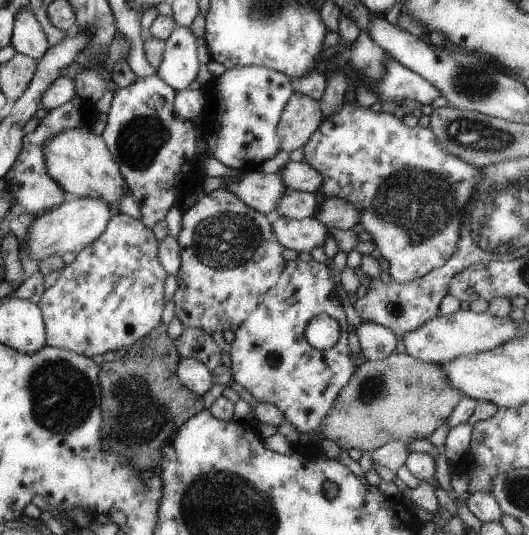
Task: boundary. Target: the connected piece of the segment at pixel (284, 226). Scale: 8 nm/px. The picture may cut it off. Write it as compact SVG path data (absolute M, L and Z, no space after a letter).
M276 216L271 227L278 242L297 253L311 253L314 248L323 246L327 235L331 234L331 230L314 216L303 219Z

